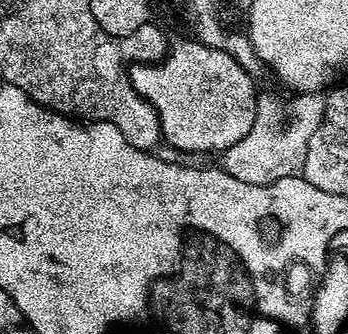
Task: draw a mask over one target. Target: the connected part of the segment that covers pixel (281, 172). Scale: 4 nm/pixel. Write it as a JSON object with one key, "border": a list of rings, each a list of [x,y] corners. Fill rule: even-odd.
{"border":[[[323,92],[299,93],[284,109],[272,95],[259,94],[256,98],[254,124],[234,146],[222,155],[222,167],[234,179],[255,186],[269,185],[280,178],[301,176],[305,167],[306,147],[310,135],[318,129],[325,114],[326,95]]]}

